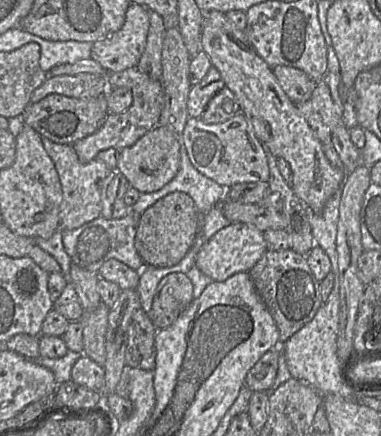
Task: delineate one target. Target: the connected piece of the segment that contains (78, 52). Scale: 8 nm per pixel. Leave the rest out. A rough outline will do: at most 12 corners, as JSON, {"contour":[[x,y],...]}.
{"contour":[[38,38],[40,67],[89,59],[91,42]]}

